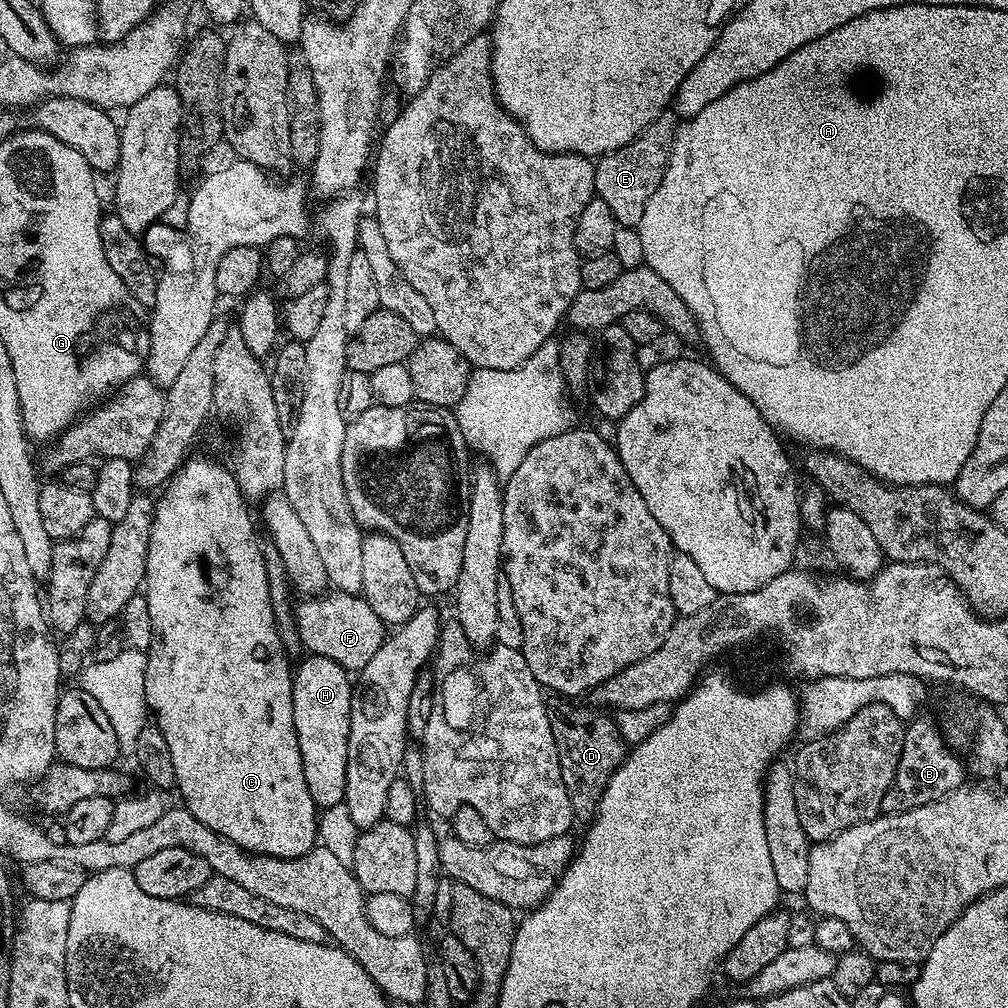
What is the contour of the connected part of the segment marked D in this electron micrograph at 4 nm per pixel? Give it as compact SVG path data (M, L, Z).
M552 698L547 701L550 731L558 746L558 766L562 766L562 782L566 782L566 794L570 794L572 815L577 821L591 821L596 807L618 767L626 755L626 743L620 736L615 719L607 711L595 707L575 708L568 698Z

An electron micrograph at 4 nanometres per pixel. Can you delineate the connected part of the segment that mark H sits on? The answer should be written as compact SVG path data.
M308 654L300 662L295 665L292 677L294 730L298 734L306 788L317 809L323 810L344 803L354 684L349 672L330 658Z

